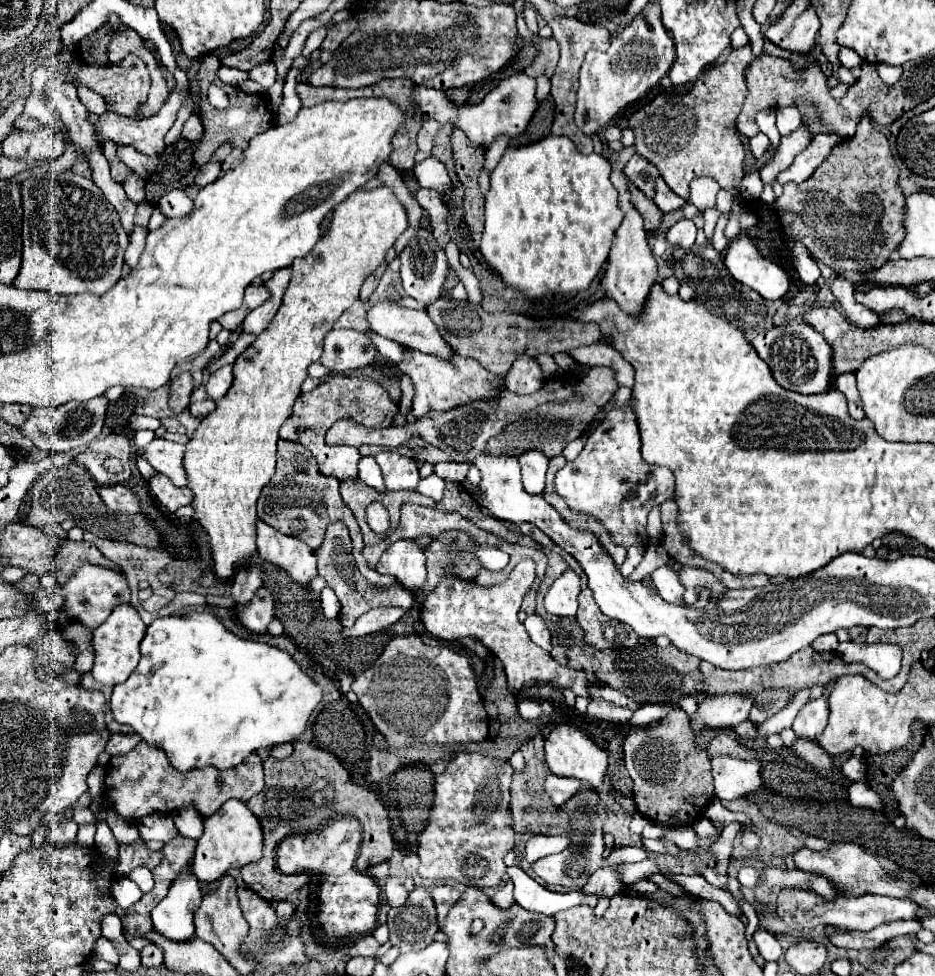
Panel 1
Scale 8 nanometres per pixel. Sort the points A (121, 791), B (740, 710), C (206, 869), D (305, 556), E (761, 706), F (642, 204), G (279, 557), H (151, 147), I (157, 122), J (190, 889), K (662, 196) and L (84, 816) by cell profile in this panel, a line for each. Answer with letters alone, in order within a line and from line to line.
A
B
C
D G
E
F
H I
J
K
L

